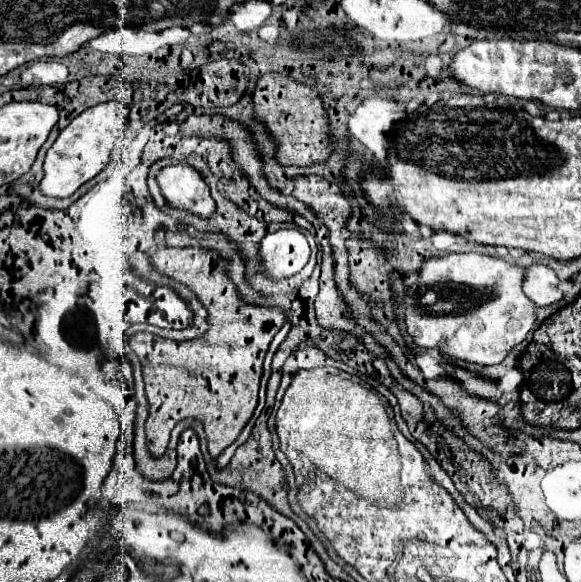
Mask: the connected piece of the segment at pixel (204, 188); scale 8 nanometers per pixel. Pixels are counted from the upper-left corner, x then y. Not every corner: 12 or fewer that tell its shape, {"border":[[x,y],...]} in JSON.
{"border":[[191,164],[159,170],[173,208],[201,218],[215,212],[209,186]]}

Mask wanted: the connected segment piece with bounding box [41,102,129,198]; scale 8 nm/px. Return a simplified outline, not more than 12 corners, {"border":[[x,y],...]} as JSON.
{"border":[[121,102],[97,104],[45,156],[45,196],[67,198],[109,162],[129,128]]}

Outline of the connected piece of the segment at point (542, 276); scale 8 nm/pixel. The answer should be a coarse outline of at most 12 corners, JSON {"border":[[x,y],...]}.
{"border":[[527,268],[523,290],[537,306],[565,296],[557,274]]}

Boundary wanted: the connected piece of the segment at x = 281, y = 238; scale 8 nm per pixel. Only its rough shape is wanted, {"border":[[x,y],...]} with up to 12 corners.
{"border":[[277,230],[261,242],[265,274],[297,274],[309,260],[299,230]]}

